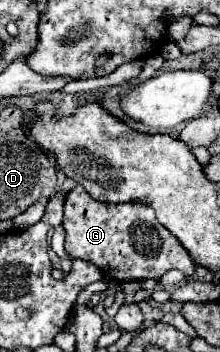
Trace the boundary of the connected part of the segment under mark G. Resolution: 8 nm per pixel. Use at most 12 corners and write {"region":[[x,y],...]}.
{"region":[[80,184],[64,202],[66,254],[108,280],[196,264],[146,204]]}

